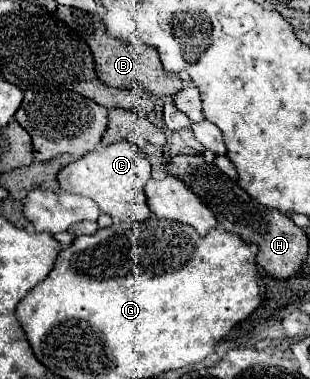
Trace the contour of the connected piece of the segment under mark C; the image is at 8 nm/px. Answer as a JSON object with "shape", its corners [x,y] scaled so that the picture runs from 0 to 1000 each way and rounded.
{"shape":[[[384,372],[352,388],[319,388],[313,398],[223,430],[190,451],[184,478],[203,504],[300,525],[319,546],[319,570],[339,562],[384,583],[468,583],[487,567],[468,530],[468,483],[481,467],[487,430],[461,393],[423,372]]]}

